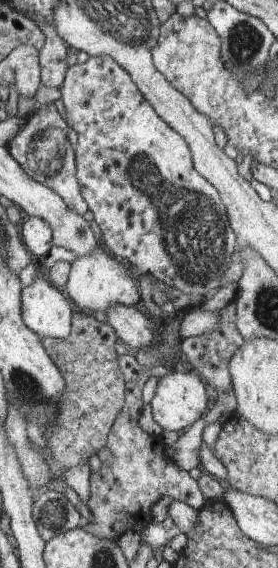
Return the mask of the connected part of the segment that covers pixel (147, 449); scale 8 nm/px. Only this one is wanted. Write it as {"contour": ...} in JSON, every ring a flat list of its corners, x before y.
{"contour":[[120,355,120,368,124,371,127,380,127,392,123,412,116,419,108,436,107,448,113,454,113,462,110,467,107,464,102,465,100,470,91,476,88,505,95,518,91,522,85,521,82,524,82,527,92,531,95,535,103,539,114,539,115,541,118,541,118,538,128,530,140,533,147,528,152,520,152,506,156,506,156,502,160,502,164,496,170,496,174,501,187,502,192,508,199,511,207,505,206,495,200,488,198,480,169,458,167,439,164,436,147,434,140,426,140,414,142,414,142,406,144,406,142,390,144,390,146,382,150,380,150,376,153,376,151,368,138,364,135,357,128,355]]}

